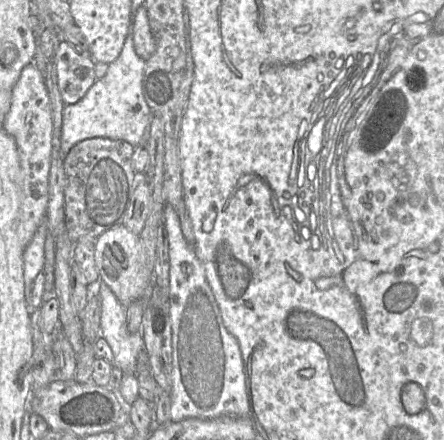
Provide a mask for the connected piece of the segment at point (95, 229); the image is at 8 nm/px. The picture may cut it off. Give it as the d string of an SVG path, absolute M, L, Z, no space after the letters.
M97 137L97 138L86 139L77 143L65 155L64 161L63 161L63 170L64 170L64 177L65 177L64 222L65 222L67 234L73 243L76 243L80 238L95 238L96 239L103 232L111 228L114 228L118 225L121 225L124 219L129 201L130 201L130 197L131 197L134 185L138 181L139 176L145 176L144 174L136 173L132 167L131 158L132 158L134 149L135 149L134 146L122 140L113 140L109 138Z

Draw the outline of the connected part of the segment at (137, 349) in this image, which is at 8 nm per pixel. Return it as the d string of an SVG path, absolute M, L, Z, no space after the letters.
M97 283L95 285L88 285L88 286L93 286L93 291L95 293L98 293L99 295L99 298L100 298L100 307L101 307L101 320L100 320L100 333L101 333L101 337L103 337L107 343L109 344L111 350L112 350L112 353L113 353L113 362L112 364L113 365L117 365L119 368L122 369L122 371L124 372L124 374L136 374L136 362L137 362L137 358L138 358L138 355L139 353L145 349L145 343L144 343L144 339L141 335L140 332L136 332L136 333L130 333L127 329L127 316L126 316L126 305L123 305L118 299L117 297L115 296L115 294L112 292L112 290L104 283Z

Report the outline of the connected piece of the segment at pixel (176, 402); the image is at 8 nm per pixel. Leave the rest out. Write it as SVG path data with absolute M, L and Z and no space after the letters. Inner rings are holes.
M166 203L164 224L170 261L170 317L172 328L172 389L170 420L250 416L245 365L240 344L224 326L204 267L181 230L173 206Z

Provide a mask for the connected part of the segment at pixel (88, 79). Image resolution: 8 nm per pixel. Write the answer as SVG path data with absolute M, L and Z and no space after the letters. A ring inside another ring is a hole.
M66 41L59 42L53 60L63 103L77 103L95 82L94 66L101 62L95 62L92 57L83 57Z

